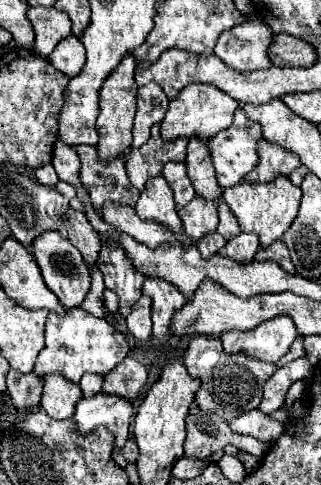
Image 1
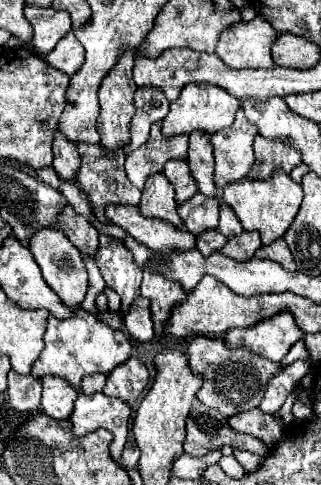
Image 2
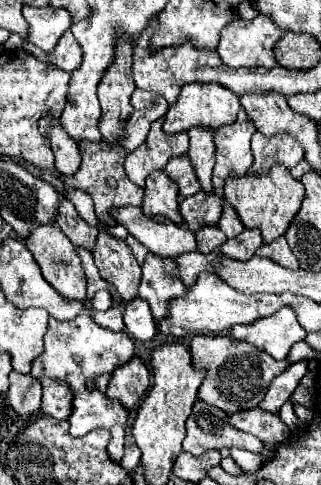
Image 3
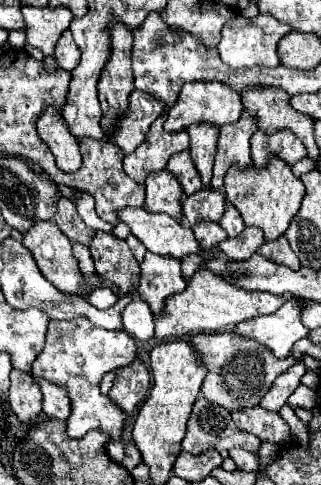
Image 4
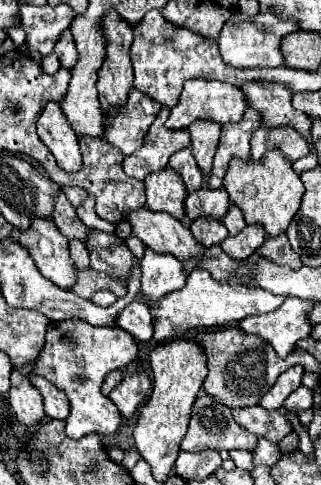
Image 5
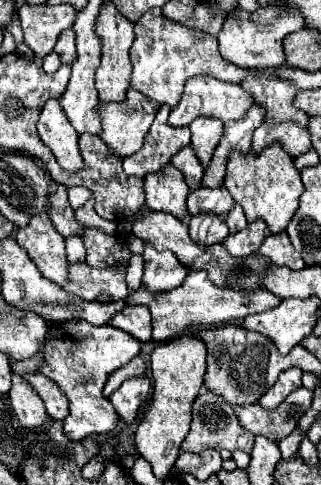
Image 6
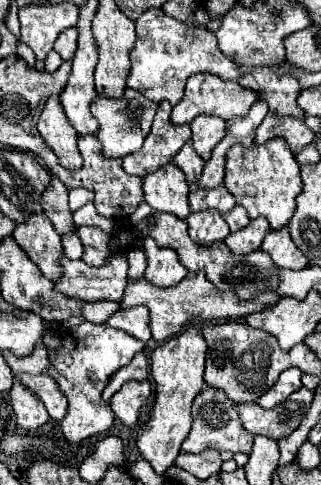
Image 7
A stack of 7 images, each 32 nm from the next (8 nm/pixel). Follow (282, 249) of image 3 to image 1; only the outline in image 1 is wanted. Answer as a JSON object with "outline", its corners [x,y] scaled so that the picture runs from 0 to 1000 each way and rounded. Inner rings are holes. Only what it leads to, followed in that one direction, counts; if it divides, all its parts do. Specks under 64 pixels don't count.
{"outline":[[[860,495],[854,503],[841,503],[841,511],[810,511],[798,524],[798,536],[847,536],[860,544],[872,544],[872,553],[885,553],[891,561],[916,565],[916,544],[897,528],[897,511],[885,511],[879,495]]]}

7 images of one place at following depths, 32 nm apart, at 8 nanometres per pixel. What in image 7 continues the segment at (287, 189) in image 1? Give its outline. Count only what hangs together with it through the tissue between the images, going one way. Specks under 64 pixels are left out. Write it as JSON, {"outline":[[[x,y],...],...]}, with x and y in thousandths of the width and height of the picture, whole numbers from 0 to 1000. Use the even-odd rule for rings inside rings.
{"outline":[[[860,285],[816,301],[723,301],[704,322],[704,388],[735,416],[766,429],[779,454],[822,445],[847,474],[866,474],[903,458],[922,433],[922,404],[941,396],[935,342],[922,338],[922,322],[897,313],[891,301],[897,297],[885,297],[885,289]]]}

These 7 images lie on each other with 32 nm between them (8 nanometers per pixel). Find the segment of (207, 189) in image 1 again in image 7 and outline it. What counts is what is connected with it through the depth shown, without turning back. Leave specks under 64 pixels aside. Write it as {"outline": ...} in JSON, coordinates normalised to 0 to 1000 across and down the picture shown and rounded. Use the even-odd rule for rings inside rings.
{"outline":[[[617,239],[592,256],[598,264],[598,301],[617,313],[617,322],[648,334],[667,301],[698,285],[704,252],[679,239]]]}

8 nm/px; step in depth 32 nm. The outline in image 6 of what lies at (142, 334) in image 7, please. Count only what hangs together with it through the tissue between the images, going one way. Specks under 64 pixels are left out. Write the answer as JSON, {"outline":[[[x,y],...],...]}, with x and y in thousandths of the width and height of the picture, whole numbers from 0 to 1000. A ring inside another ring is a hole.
{"outline":[[[399,627],[380,643],[368,643],[349,660],[343,672],[380,676],[405,693],[417,693],[436,705],[467,705],[474,701],[474,668],[467,668],[467,639],[442,627]]]}

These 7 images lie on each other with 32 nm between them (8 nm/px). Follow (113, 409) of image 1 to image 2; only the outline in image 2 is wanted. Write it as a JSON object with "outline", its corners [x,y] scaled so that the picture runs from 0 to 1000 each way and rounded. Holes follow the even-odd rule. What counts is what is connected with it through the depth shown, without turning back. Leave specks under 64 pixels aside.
{"outline":[[[249,808],[243,825],[231,829],[231,849],[218,858],[224,891],[237,899],[262,899],[274,891],[293,891],[299,882],[343,887],[352,895],[343,938],[364,951],[393,915],[405,854],[411,854],[411,841],[374,821],[343,821],[318,808],[293,816],[262,816]]]}

